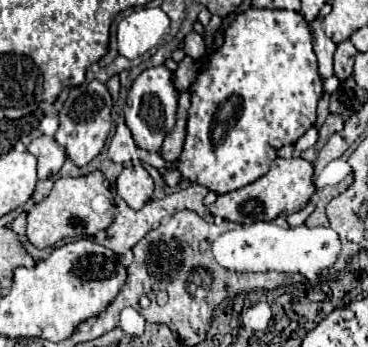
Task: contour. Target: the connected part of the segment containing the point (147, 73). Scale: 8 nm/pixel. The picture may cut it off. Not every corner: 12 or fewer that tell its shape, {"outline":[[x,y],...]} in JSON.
{"outline":[[164,65],[144,69],[124,119],[138,147],[160,151],[178,91]]}

